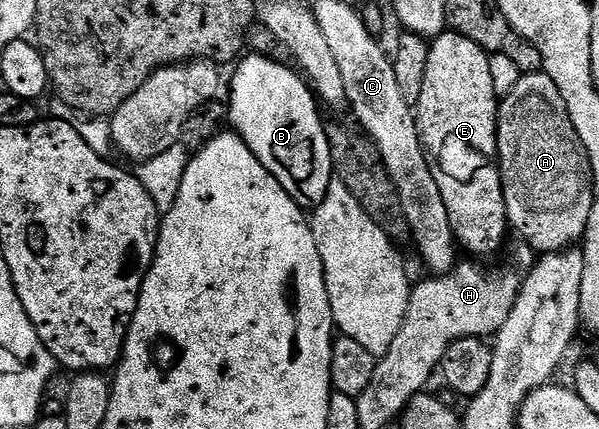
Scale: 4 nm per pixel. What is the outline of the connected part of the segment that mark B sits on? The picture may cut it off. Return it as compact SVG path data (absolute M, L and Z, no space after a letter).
M251 53L238 64L240 67L231 79L229 123L235 134L243 138L245 145L249 145L257 161L261 161L261 165L265 165L265 169L269 169L269 173L277 177L281 189L285 189L285 193L293 197L295 204L304 209L314 209L325 201L333 178L327 127L319 116L320 104L306 78L298 70L277 62L276 58Z

